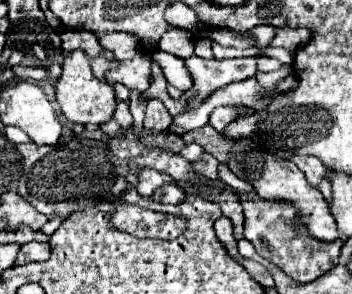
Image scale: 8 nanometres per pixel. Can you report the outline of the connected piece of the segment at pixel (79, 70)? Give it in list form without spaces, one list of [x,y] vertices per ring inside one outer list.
[[[74,50],[66,56],[62,64],[62,76],[56,80],[56,100],[70,122],[78,124],[104,124],[112,118],[116,108],[114,88],[106,80],[98,80],[92,74],[88,56],[82,50]]]

